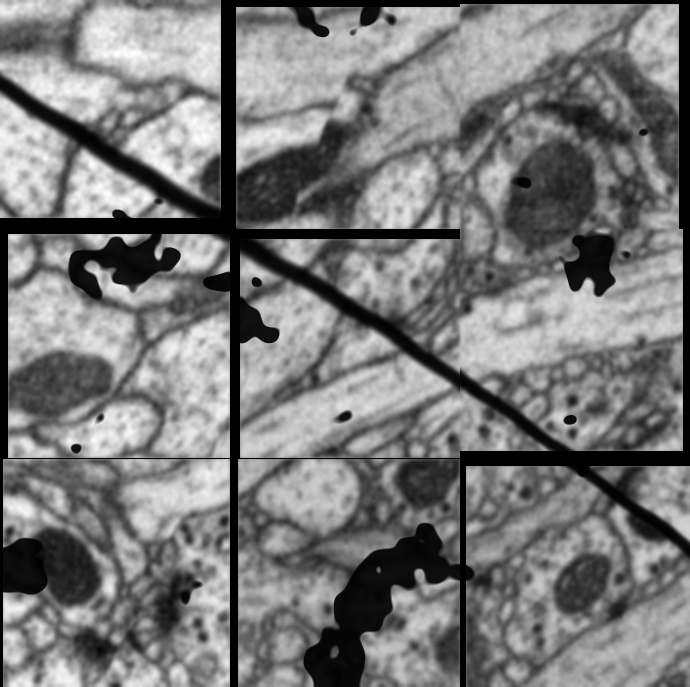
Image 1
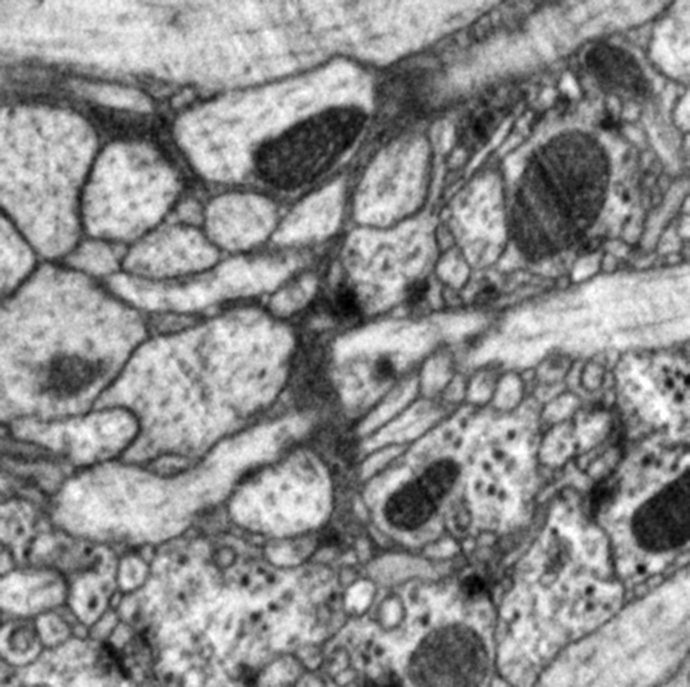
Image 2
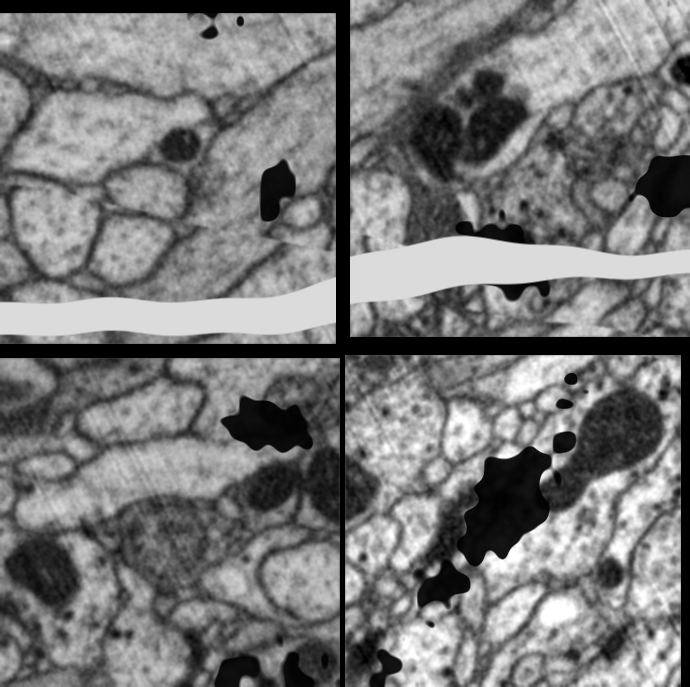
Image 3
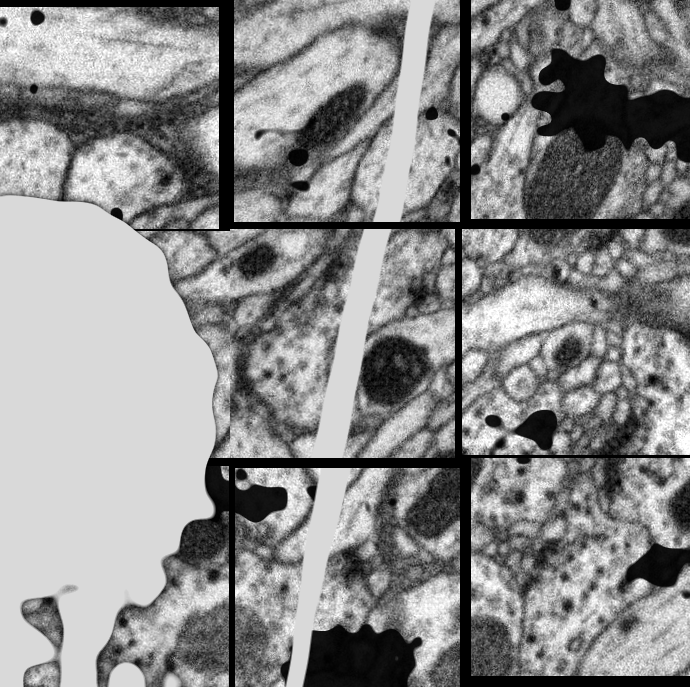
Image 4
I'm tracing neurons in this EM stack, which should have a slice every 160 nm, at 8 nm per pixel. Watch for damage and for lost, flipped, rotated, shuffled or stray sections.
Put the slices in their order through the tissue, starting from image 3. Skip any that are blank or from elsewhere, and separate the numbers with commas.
3, 1, 2, 4

